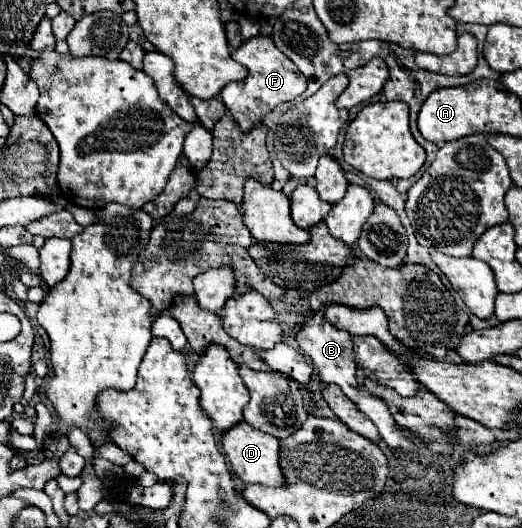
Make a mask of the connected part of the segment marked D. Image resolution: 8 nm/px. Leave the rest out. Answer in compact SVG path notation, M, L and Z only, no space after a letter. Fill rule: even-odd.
M246 422L236 424L222 434L224 452L232 464L232 470L244 484L262 484L262 486L284 486L284 474L280 468L280 444L276 438L262 434Z

